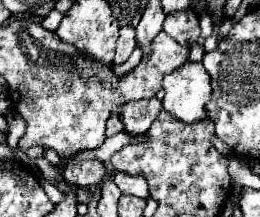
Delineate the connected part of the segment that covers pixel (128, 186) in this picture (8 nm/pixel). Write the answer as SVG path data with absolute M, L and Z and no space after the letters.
M115 173L113 179L115 179L117 187L121 189L121 193L125 193L125 195L135 195L135 197L141 197L141 199L145 199L149 195L145 177L127 175L127 173Z

